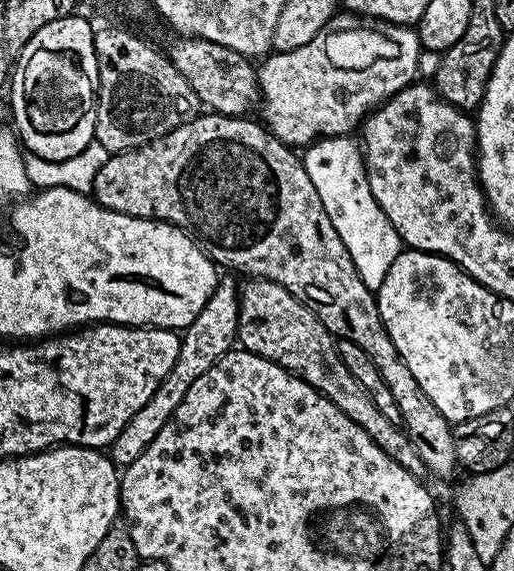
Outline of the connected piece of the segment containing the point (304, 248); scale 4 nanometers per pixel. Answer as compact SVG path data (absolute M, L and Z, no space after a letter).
M201 112L154 142L135 150L110 153L103 168L99 168L99 176L95 176L91 191L93 201L132 218L169 222L184 230L218 267L226 266L229 272L242 270L245 276L282 285L323 322L335 339L351 340L351 344L359 344L359 348L371 356L375 368L379 368L379 376L383 376L387 388L391 388L395 404L399 404L400 425L428 473L434 476L456 471L453 426L443 412L427 400L427 392L419 388L419 380L411 376L411 368L403 364L395 344L391 344L391 336L387 336L387 328L379 316L374 291L369 290L359 272L355 272L355 264L343 240L339 240L335 224L331 224L327 212L323 212L323 200L319 200L319 192L315 192L315 184L311 184L311 176L307 176L304 161L298 155L296 158L293 155L296 153L273 137L260 121L252 122L251 119L249 116Z

